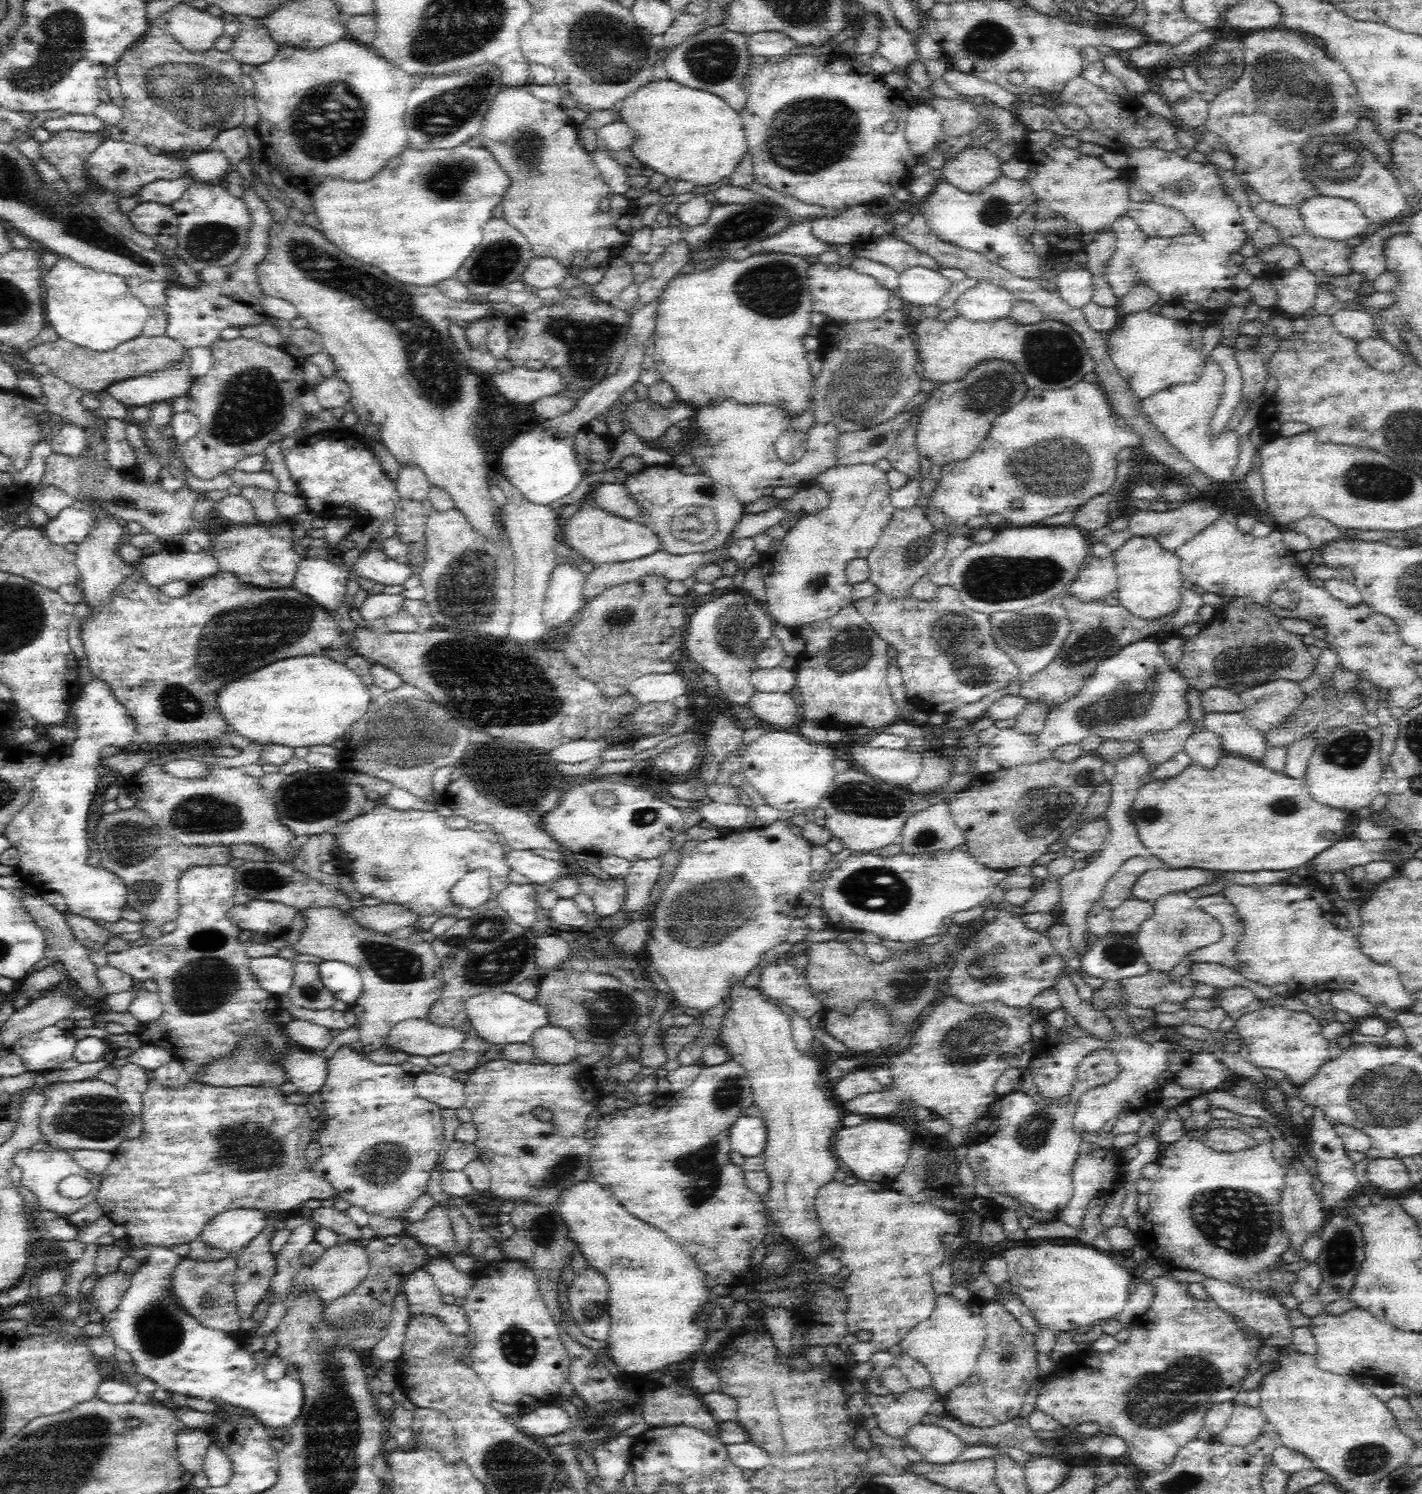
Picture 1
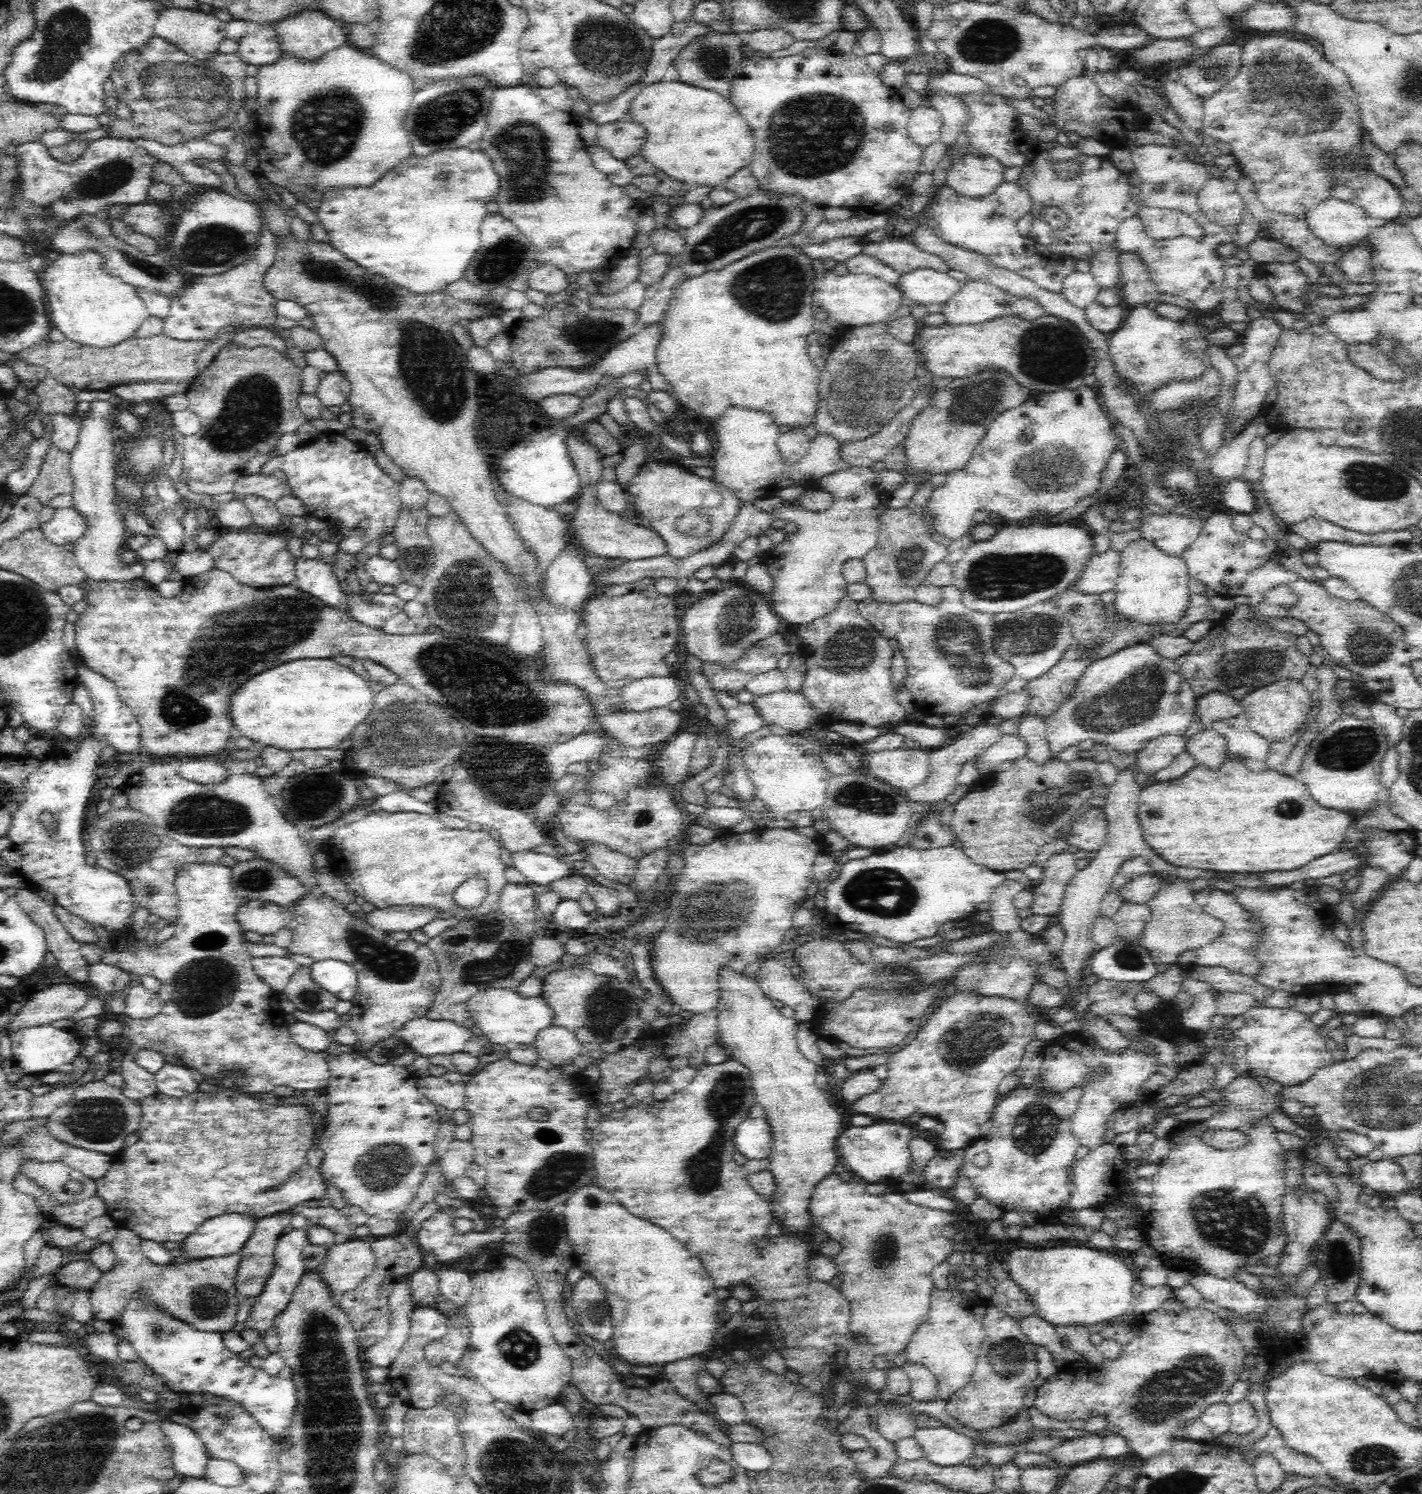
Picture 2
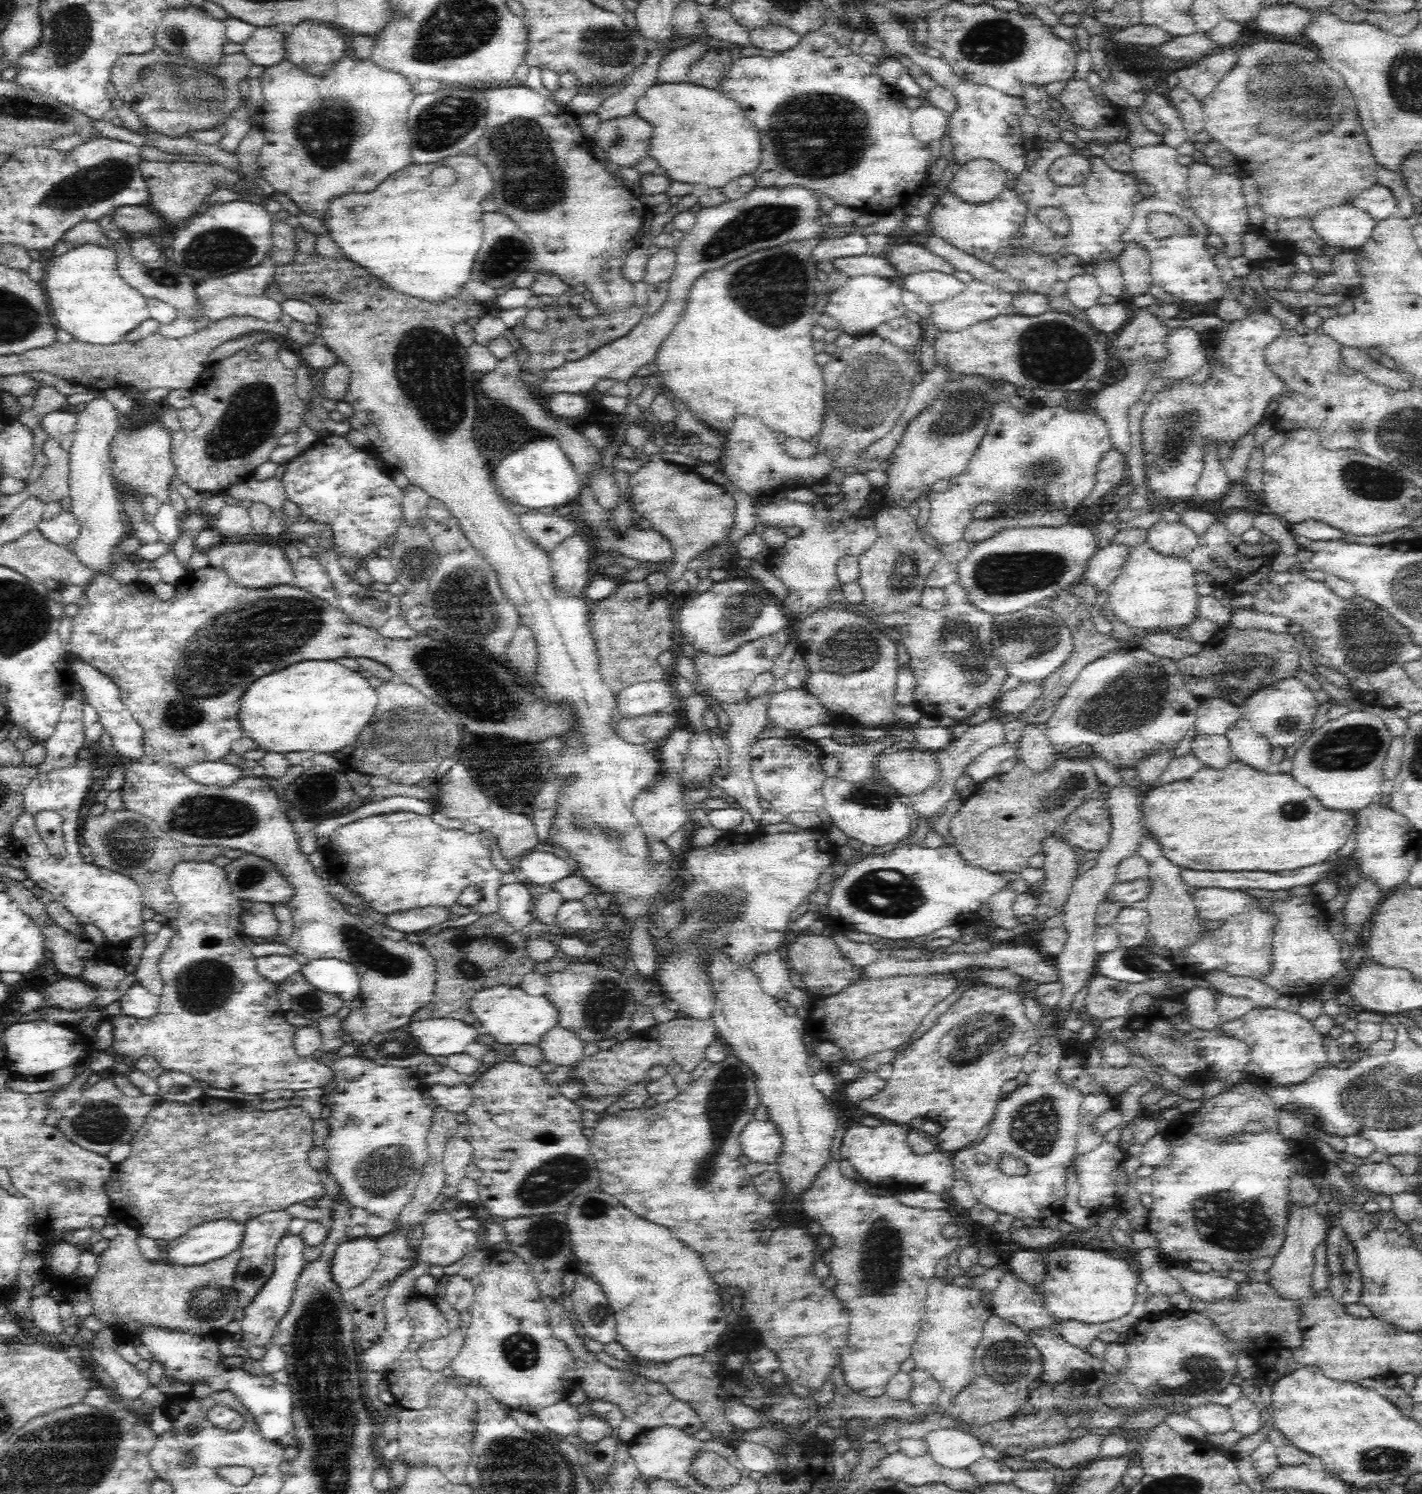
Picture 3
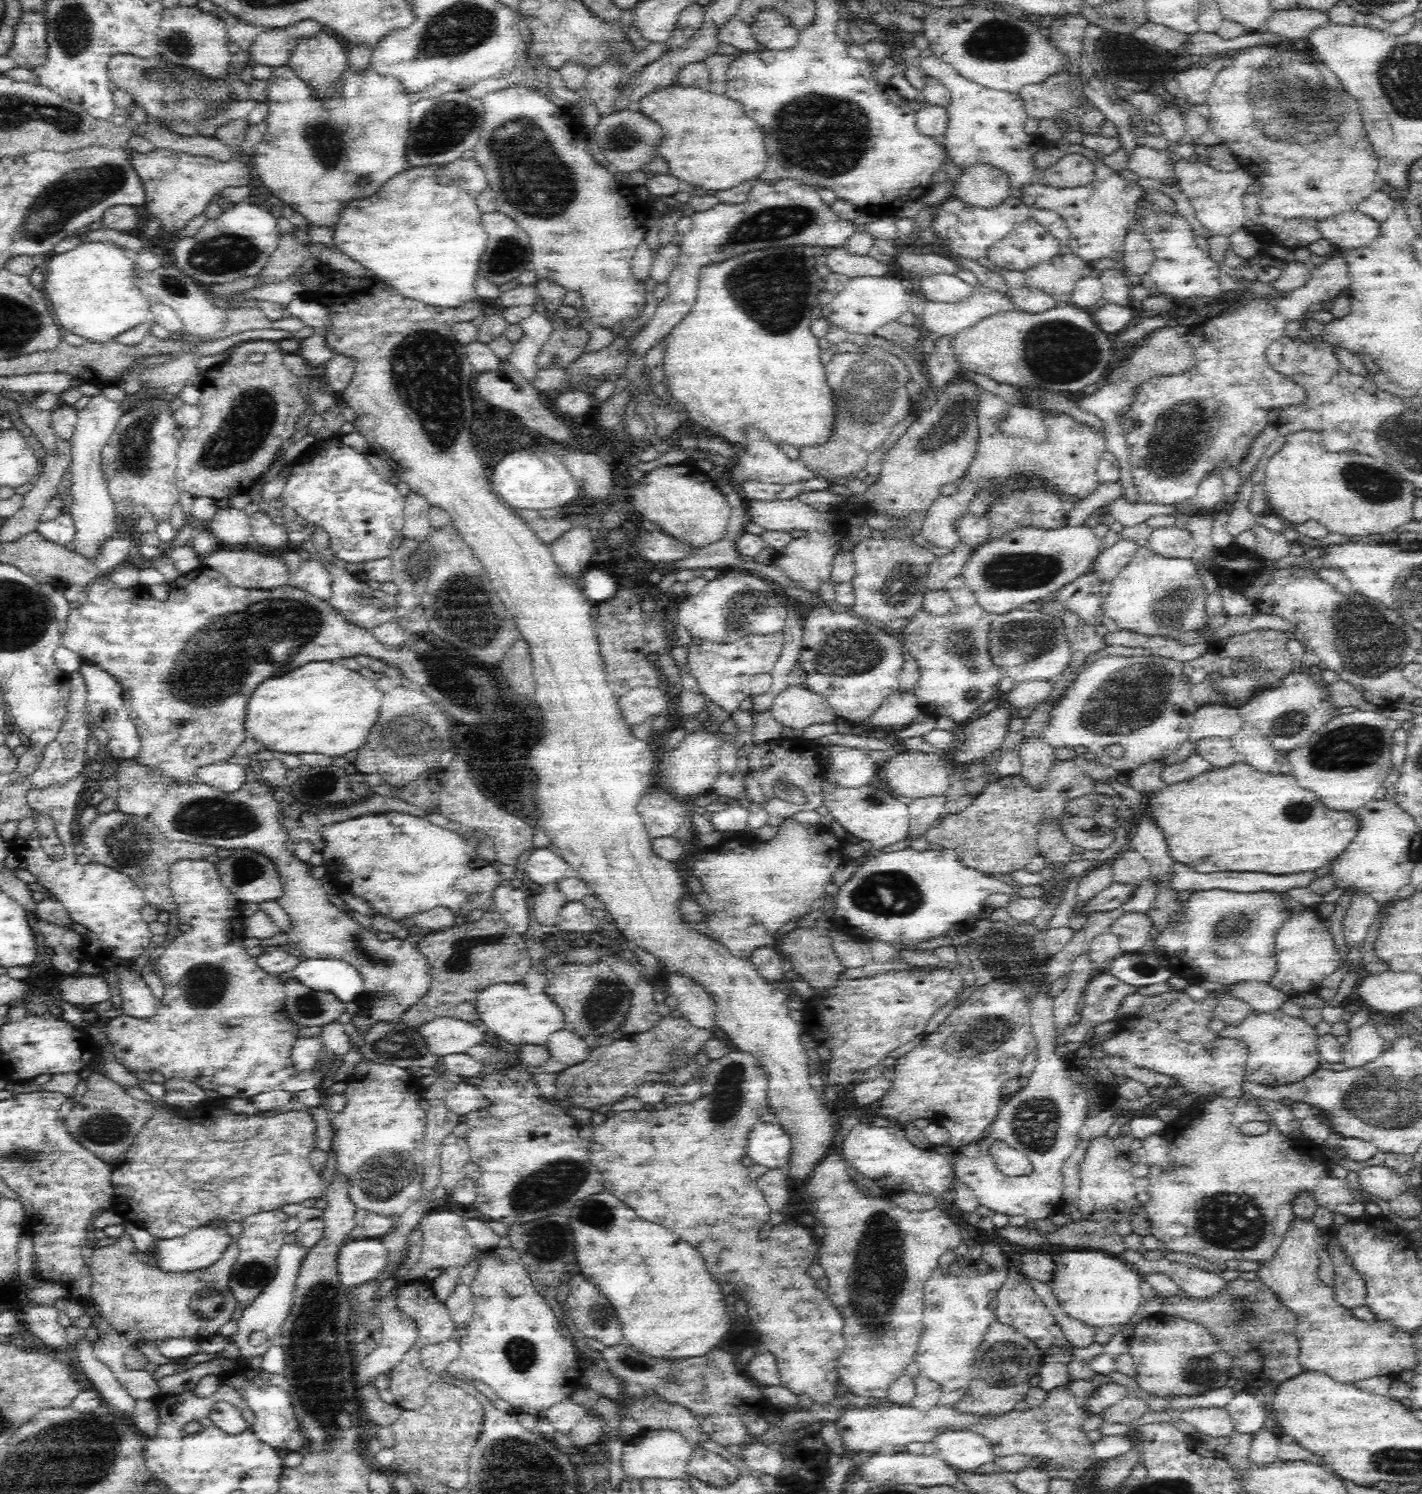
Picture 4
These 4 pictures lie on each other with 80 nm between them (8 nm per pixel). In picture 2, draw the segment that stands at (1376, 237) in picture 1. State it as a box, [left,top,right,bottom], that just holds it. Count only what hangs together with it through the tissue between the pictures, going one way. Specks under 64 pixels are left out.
[1336,246,1372,286]

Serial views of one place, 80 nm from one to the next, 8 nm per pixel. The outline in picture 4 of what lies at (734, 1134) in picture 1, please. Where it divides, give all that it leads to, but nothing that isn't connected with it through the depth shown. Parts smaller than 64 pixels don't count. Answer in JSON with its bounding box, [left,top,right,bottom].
[746,1123,792,1171]

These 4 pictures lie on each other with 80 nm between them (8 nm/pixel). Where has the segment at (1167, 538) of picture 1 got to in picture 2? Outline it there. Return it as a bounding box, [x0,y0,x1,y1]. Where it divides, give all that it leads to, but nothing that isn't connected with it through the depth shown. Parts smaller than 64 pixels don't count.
[1139,513,1202,556]

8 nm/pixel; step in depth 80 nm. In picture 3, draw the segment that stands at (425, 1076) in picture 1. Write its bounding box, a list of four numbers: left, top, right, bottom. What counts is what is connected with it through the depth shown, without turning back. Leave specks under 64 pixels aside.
[423,1084,474,1114]

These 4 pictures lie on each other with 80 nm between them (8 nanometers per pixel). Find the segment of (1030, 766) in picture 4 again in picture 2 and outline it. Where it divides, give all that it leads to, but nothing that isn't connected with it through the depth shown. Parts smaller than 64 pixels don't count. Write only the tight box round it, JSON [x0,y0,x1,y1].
[1017,716,1054,765]

